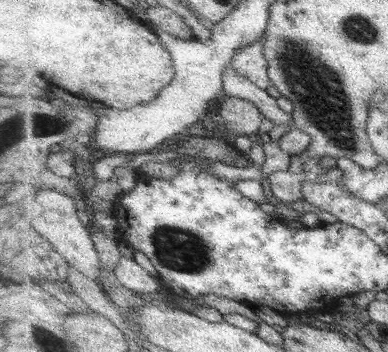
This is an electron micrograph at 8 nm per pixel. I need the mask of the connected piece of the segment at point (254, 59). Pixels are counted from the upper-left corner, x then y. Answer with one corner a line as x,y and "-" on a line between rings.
257,41
254,45
241,49
232,64
240,75
258,87
266,90
273,85
269,73
269,61
265,56
265,45
262,41

